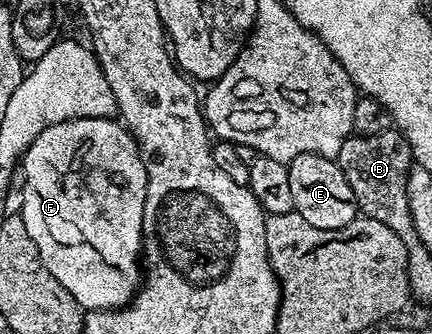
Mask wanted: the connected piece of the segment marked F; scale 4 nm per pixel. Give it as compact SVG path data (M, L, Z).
M104 117L76 118L48 126L47 129L32 141L25 155L20 160L20 176L22 172L22 209L20 215L32 242L36 242L36 250L40 258L48 266L48 274L72 294L72 298L82 310L100 308L121 308L130 303L134 293L140 287L140 257L142 255L142 199L146 197L146 171L138 154L138 144L117 119Z

